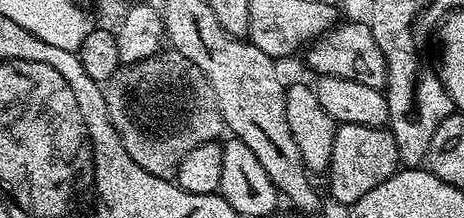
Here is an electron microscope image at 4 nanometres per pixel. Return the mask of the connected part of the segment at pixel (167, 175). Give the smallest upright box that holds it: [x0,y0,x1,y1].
[101,50,224,180]

